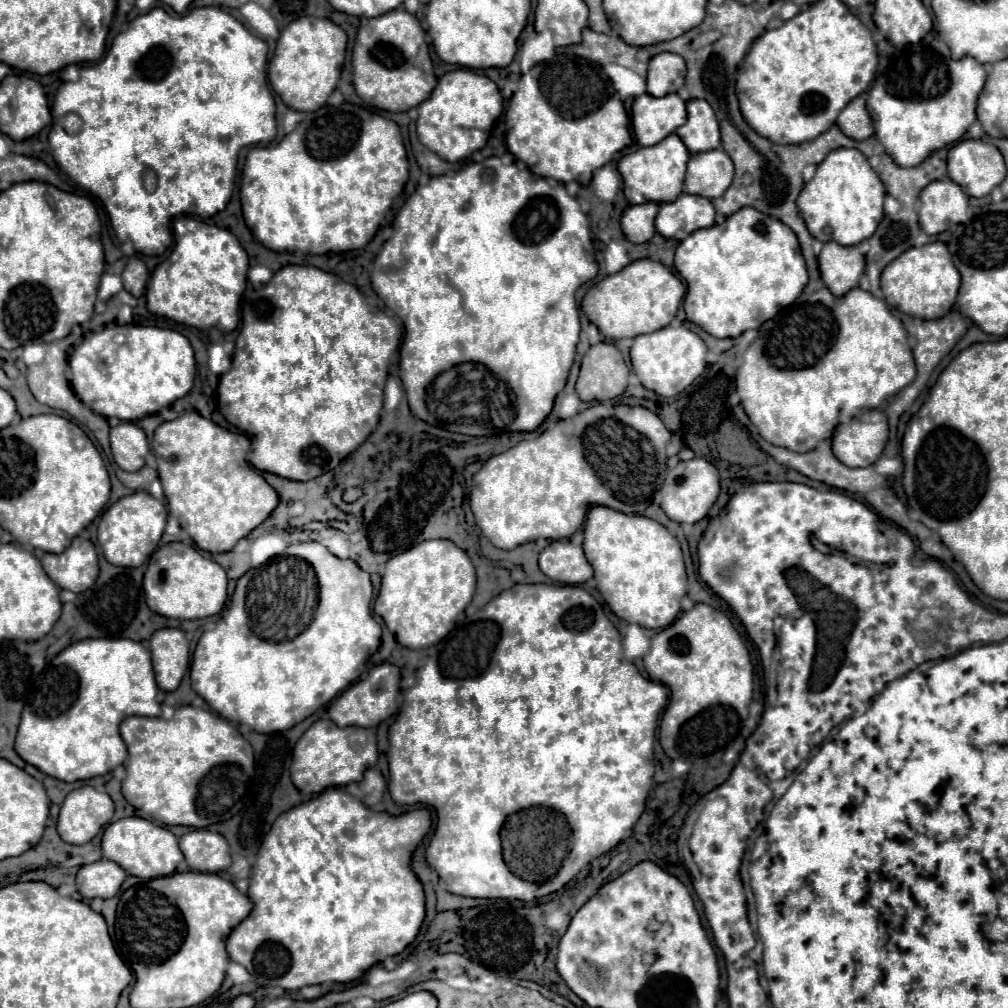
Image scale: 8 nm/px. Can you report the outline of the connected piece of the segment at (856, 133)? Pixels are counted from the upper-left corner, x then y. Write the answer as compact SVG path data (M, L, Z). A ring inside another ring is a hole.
M852 101L844 111L842 111L842 129L848 137L856 139L856 141L862 141L862 139L868 139L870 135L874 135L874 129L872 129L872 119L866 111L866 103L860 103L860 101ZM848 113L858 113L858 115L852 115L848 117Z

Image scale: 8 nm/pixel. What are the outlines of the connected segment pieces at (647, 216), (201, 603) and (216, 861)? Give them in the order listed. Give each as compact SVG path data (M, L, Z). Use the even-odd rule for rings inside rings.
M644 203L644 205L628 205L628 209L622 215L622 231L632 243L646 243L656 233L654 219L658 213L656 203Z
M184 543L162 545L148 563L144 573L144 593L148 607L164 617L174 619L202 619L220 613L226 603L226 571L198 549Z
M194 829L180 837L180 851L192 871L218 873L230 867L230 847L220 833Z

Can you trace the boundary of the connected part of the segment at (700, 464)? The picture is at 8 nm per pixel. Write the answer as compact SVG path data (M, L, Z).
M678 455L672 456L672 469L668 471L662 485L662 509L664 513L678 523L696 523L704 519L714 505L720 493L720 475L718 469L706 459L694 457L690 461L679 460Z

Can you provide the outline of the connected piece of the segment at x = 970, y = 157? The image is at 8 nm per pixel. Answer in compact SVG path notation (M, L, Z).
M962 139L948 151L948 175L970 197L986 197L1006 177L1002 153L980 139Z

